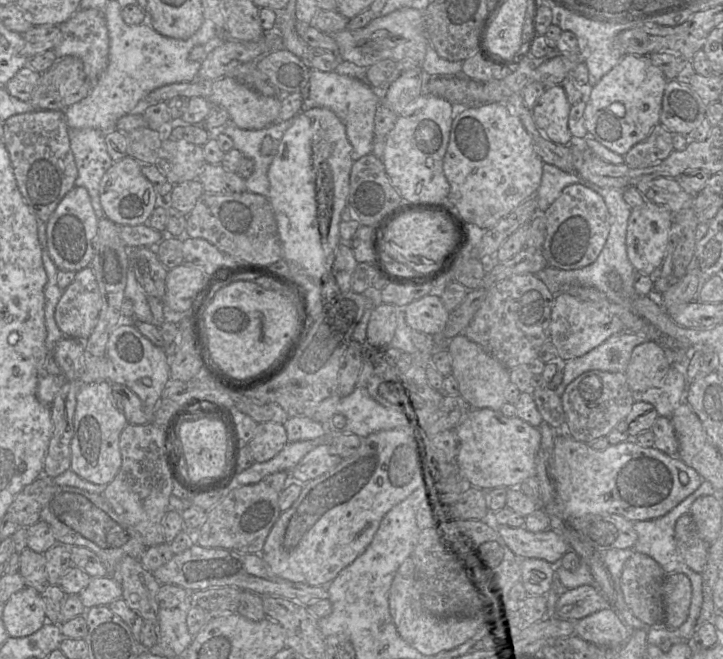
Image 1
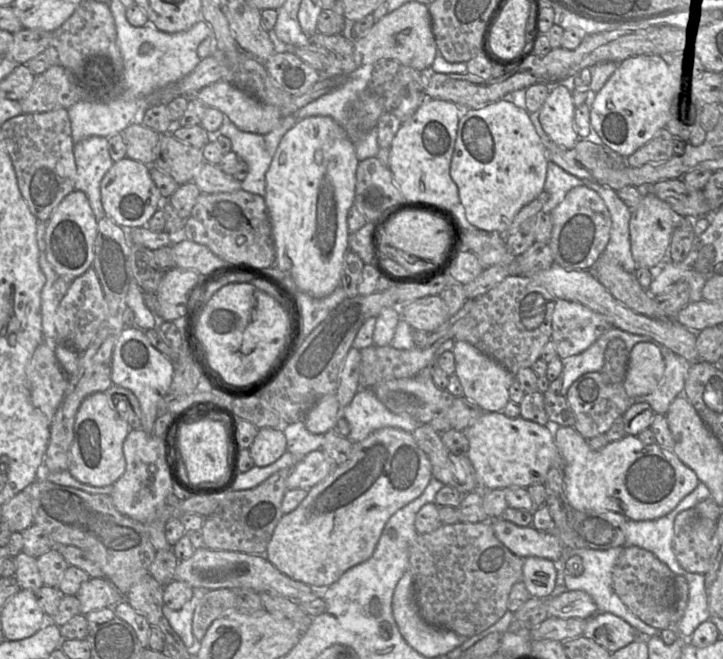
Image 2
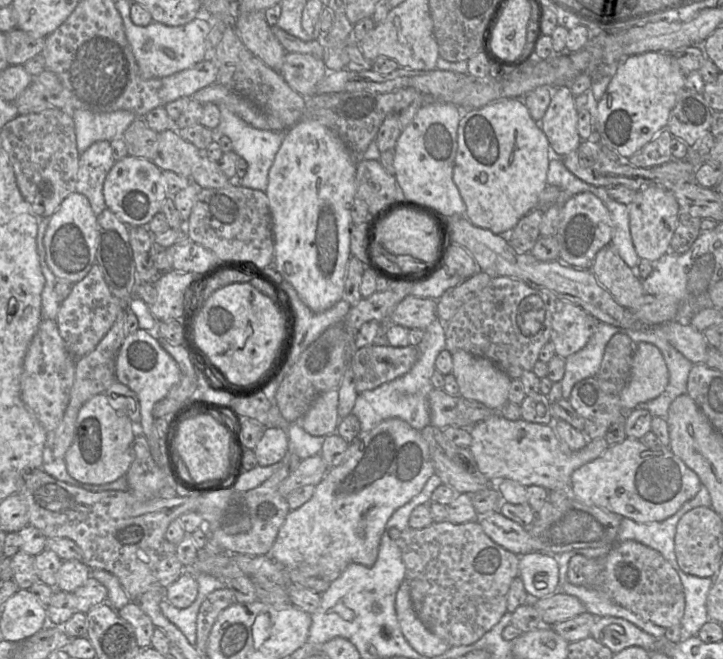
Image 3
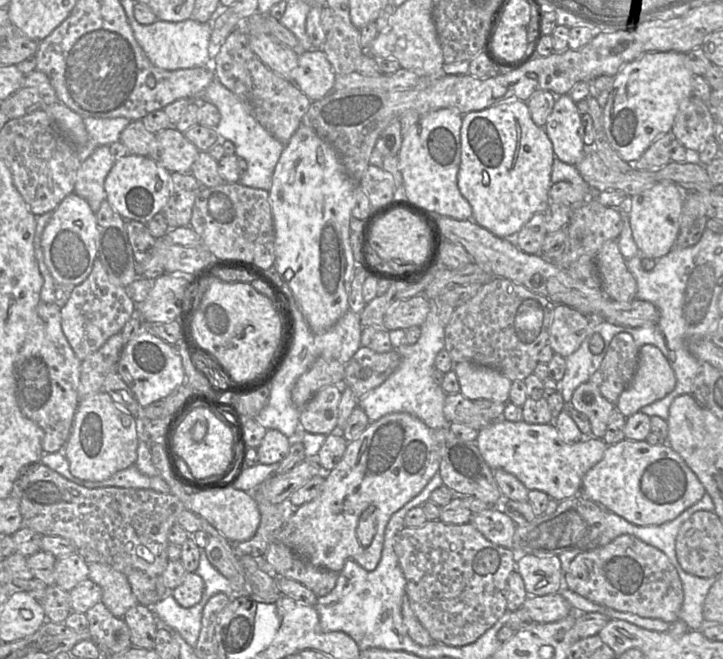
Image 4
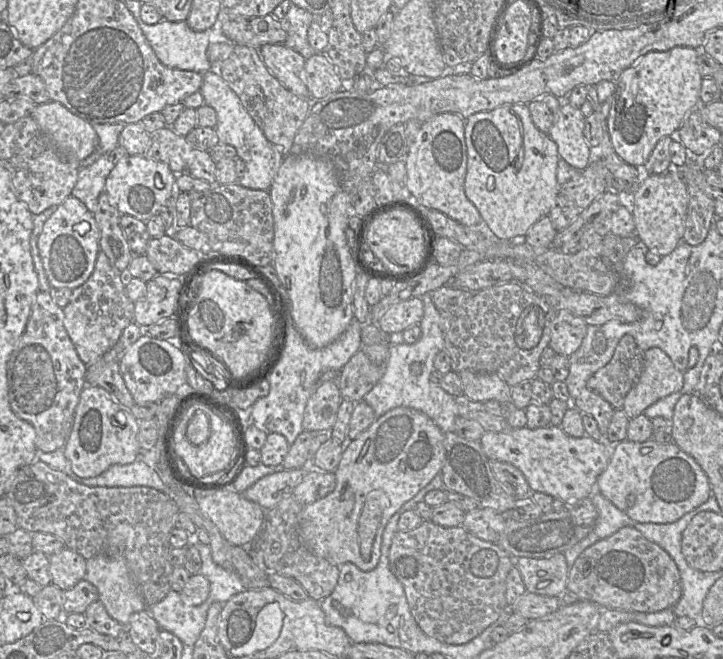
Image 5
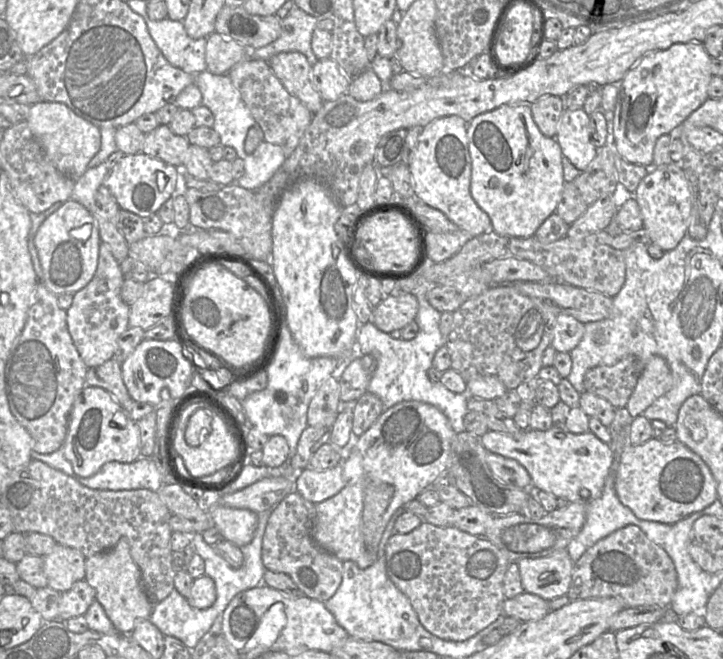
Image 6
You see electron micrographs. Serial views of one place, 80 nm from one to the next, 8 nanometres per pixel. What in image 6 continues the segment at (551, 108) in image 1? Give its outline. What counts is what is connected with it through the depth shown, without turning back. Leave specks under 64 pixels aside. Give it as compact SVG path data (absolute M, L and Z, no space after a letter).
M583 108L565 109L555 136L563 156L581 172L585 171L598 153L590 139L589 117Z

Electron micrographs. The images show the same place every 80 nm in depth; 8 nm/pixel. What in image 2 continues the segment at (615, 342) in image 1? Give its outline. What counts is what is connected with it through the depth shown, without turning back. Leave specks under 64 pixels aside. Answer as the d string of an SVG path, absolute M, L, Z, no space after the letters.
M611 327L585 351L562 359L563 382L559 394L565 396L573 382L582 375L601 371L604 365L606 347L608 343L615 338L624 341L628 353L630 353L633 347L638 343L653 342L648 336L635 335L619 328Z

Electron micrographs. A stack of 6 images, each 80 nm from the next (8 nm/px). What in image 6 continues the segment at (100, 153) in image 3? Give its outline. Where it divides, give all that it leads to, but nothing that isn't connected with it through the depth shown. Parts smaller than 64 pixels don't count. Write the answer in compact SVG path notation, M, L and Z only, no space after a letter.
M105 162L93 168L88 168L75 181L71 199L83 205L93 215L96 193L105 184L110 171Z

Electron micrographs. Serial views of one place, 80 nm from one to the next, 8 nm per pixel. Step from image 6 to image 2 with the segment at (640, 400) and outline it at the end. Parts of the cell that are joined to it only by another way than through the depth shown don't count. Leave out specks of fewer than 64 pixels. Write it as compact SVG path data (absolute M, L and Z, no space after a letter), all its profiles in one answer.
M655 342L636 344L630 352L624 389L631 399L653 393L660 385L665 371L665 362Z

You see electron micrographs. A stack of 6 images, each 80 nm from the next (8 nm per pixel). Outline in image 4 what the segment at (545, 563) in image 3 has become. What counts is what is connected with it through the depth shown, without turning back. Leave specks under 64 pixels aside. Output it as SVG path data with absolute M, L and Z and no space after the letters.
M519 554L516 561L528 596L545 596L560 593L564 586L563 571L558 556L537 557Z

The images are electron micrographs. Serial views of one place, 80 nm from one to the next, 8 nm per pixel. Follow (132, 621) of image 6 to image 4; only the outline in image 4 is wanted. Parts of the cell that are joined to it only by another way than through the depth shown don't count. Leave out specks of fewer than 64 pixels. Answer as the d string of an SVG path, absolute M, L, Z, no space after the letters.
M89 563L89 579L102 589L102 602L116 617L124 614L138 604L127 577L110 565Z

